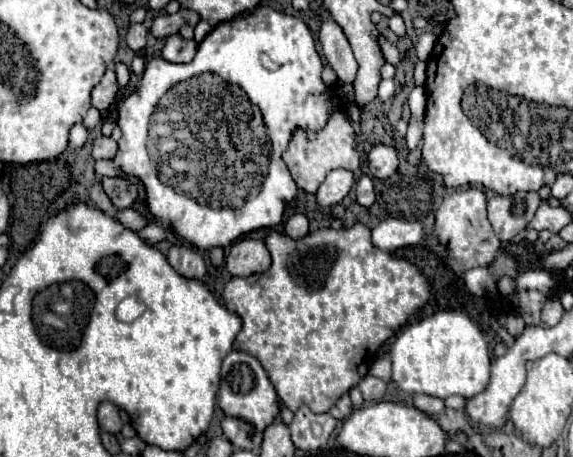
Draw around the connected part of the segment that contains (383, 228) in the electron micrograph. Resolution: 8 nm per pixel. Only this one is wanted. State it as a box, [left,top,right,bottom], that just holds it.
[371,218,423,252]

